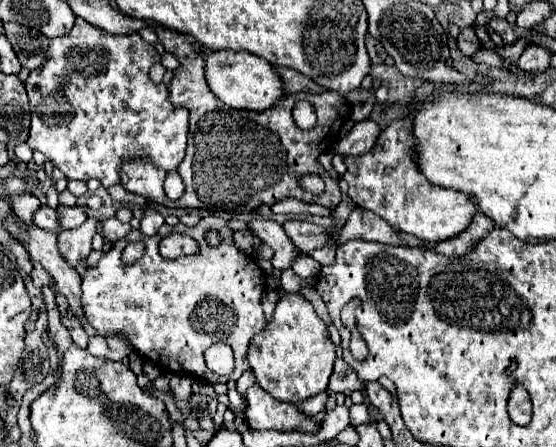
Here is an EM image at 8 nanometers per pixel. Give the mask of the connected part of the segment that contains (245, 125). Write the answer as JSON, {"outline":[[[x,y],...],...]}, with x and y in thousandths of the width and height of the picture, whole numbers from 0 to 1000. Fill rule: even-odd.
{"outline":[[[293,58],[279,63],[279,72],[297,112],[311,116],[326,139],[326,148],[311,161],[304,224],[340,246],[336,345],[318,376],[333,412],[333,430],[322,447],[308,452],[293,425],[293,403],[300,385],[279,376],[272,362],[261,358],[232,362],[218,376],[218,412],[232,430],[254,434],[272,452],[304,465],[369,465],[379,474],[405,470],[437,479],[455,474],[473,456],[491,461],[495,452],[520,438],[531,438],[545,452],[563,452],[567,443],[538,421],[534,389],[567,385],[585,403],[592,421],[592,465],[599,470],[606,461],[606,452],[613,447],[610,412],[570,362],[570,349],[599,327],[595,313],[603,291],[613,295],[613,282],[628,268],[631,233],[617,215],[606,215],[606,206],[577,206],[570,210],[570,224],[563,215],[570,277],[559,291],[541,291],[527,273],[523,246],[534,228],[534,215],[505,219],[502,233],[480,242],[477,251],[401,242],[401,228],[394,228],[390,215],[383,215],[383,206],[376,206],[376,192],[369,188],[365,121],[358,121],[365,107],[358,107],[354,89],[340,89],[336,76],[322,76]]]}

